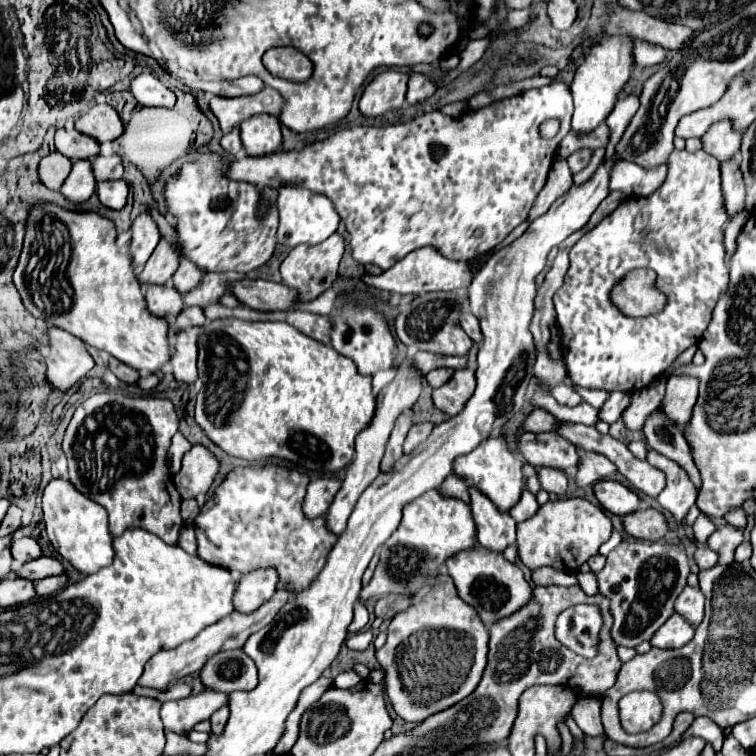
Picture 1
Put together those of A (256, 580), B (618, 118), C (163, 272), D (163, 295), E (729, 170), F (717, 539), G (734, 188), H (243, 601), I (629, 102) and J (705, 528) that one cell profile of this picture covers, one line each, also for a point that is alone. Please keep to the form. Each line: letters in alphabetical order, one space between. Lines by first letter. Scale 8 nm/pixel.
A H
B I
C
D
E G
F
J

